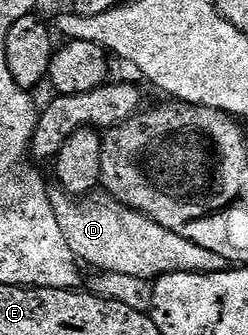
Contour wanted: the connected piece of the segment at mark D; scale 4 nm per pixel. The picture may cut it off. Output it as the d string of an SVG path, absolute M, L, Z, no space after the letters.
M58 185L52 186L50 193L61 233L65 233L65 241L69 241L69 249L73 249L80 264L88 263L108 276L125 273L125 277L148 281L169 273L217 273L228 270L228 261L221 257L221 253L213 253L202 245L193 245L193 241L185 241L185 237L177 237L177 233L165 229L165 225L157 225L157 221L134 211L109 194L92 193L76 197Z

